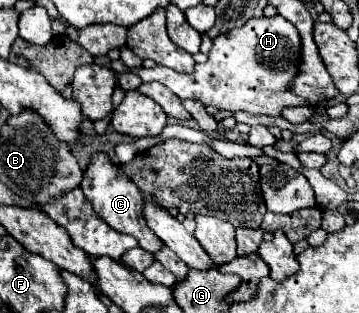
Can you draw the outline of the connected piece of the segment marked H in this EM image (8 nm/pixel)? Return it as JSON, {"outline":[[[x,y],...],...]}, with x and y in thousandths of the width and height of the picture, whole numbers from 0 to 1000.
{"outline":[[[788,51],[699,58],[671,89],[632,109],[610,109],[582,160],[571,204],[543,204],[538,236],[504,236],[465,211],[432,211],[426,224],[370,224],[398,262],[448,262],[499,313],[560,326],[604,351],[682,351],[694,364],[783,371],[805,339],[866,339],[861,319],[811,300],[805,268],[833,230],[838,192],[838,115],[827,89]]]}

